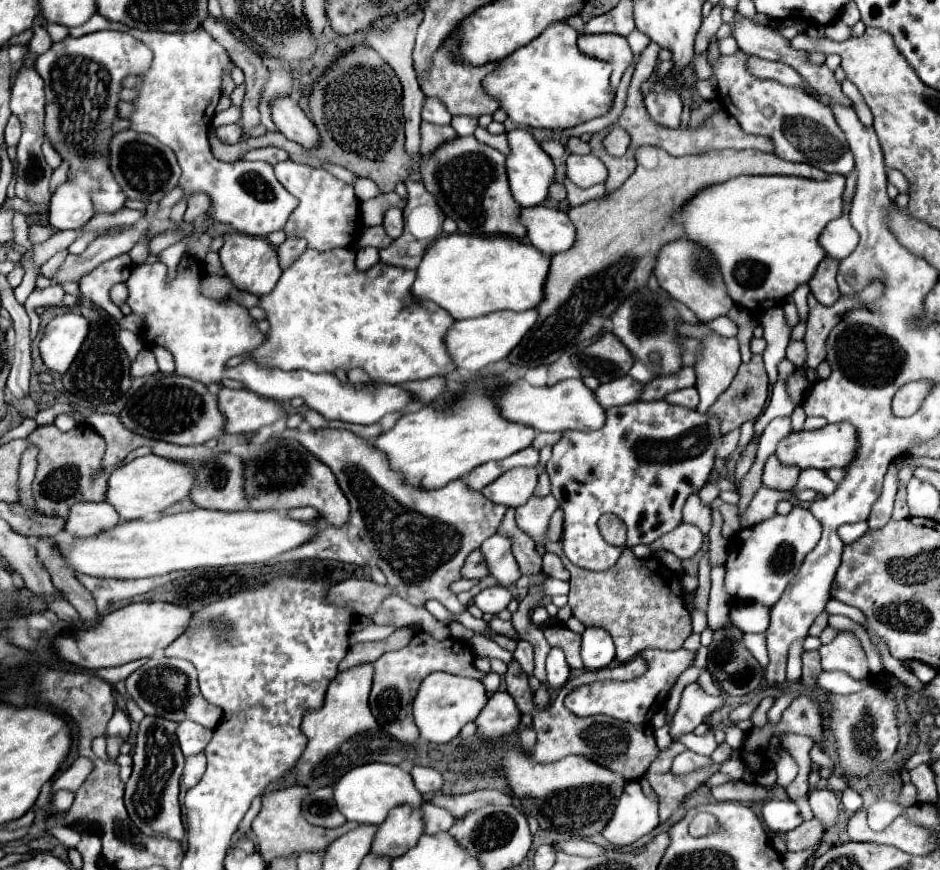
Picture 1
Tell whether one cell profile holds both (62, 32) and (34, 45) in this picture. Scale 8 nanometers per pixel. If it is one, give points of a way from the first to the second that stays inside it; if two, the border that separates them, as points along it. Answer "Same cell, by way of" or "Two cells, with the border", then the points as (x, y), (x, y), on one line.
Two cells, with the border (48, 23), (46, 28), (48, 31), (48, 35), (50, 36), (50, 39), (53, 43)

